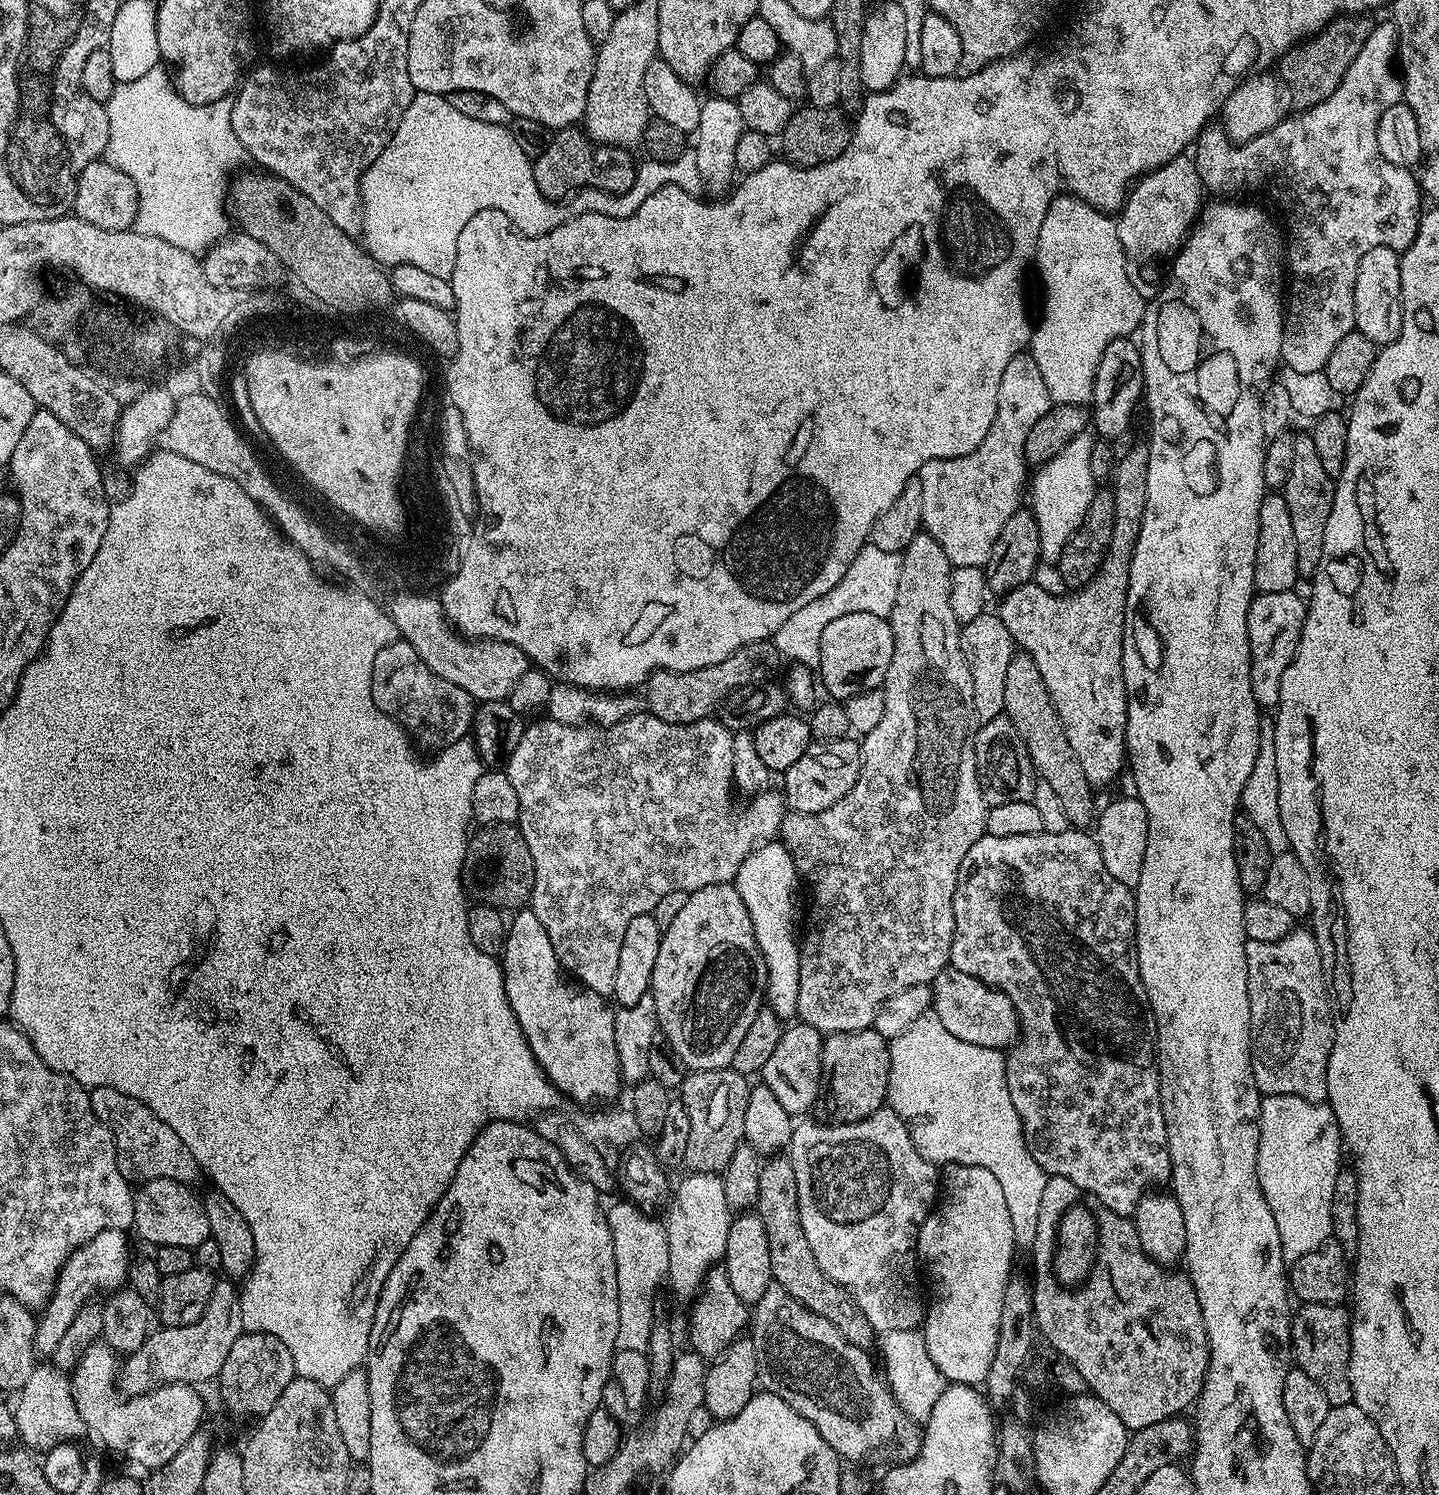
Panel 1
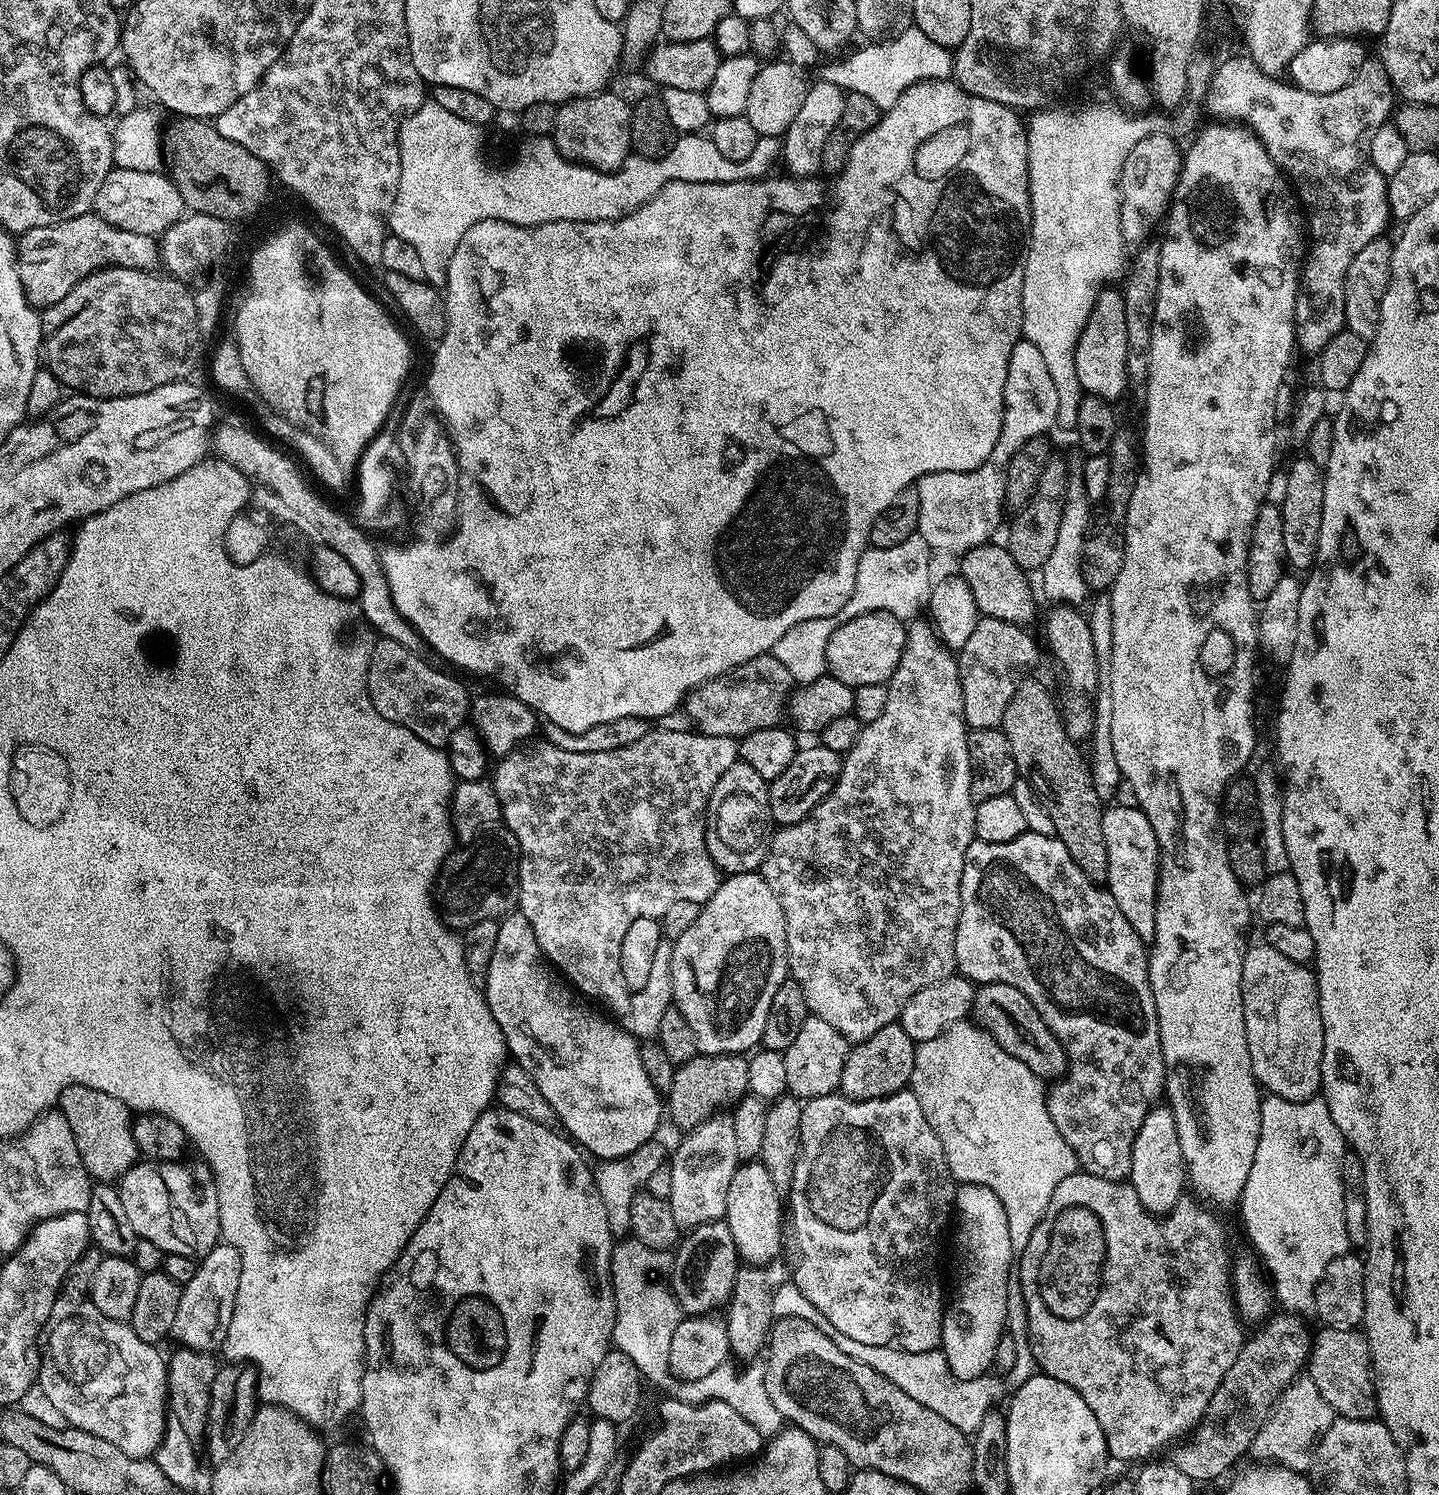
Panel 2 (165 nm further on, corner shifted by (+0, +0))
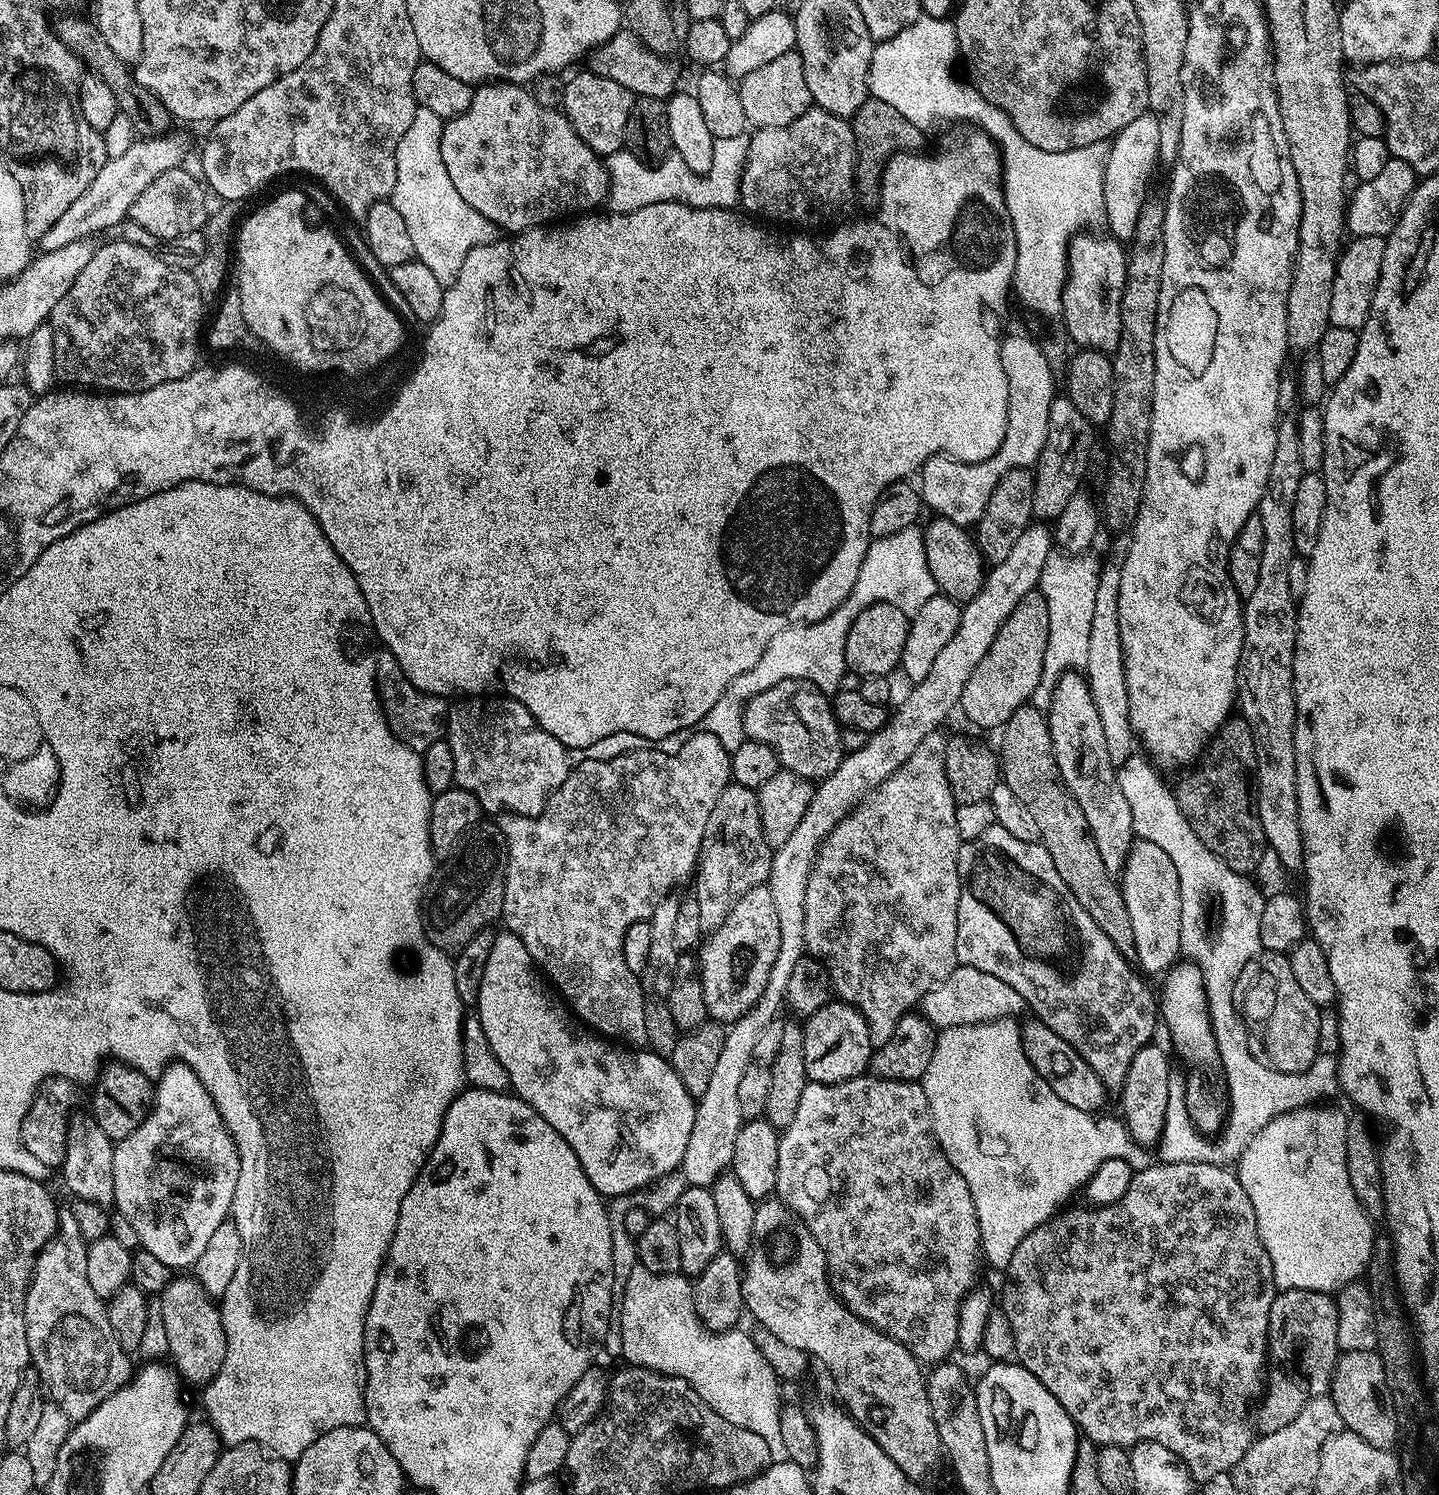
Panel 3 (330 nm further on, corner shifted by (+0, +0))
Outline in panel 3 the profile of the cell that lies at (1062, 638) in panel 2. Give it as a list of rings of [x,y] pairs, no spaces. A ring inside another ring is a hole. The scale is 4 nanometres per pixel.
[[[1061,678],[1056,683],[1050,697],[1050,711],[1046,716],[1055,771],[1063,787],[1085,812],[1090,840],[1100,851],[1102,862],[1109,873],[1116,874],[1123,869],[1124,860],[1134,843],[1130,806],[1120,793],[1117,773],[1106,750],[1106,730],[1102,730],[1102,718],[1098,718],[1098,706],[1094,706],[1087,679],[1068,679]]]

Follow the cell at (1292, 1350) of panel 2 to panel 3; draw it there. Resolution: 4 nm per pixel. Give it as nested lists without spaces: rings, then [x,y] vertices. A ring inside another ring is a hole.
[[[1285,1288],[1277,1291],[1270,1306],[1268,1330],[1270,1352],[1273,1357],[1276,1355],[1276,1381],[1269,1388],[1267,1385],[1259,1401],[1260,1424],[1265,1433],[1290,1426],[1290,1422],[1302,1414],[1302,1406],[1309,1400],[1310,1393],[1329,1391],[1330,1377],[1340,1348],[1338,1306],[1327,1292]]]

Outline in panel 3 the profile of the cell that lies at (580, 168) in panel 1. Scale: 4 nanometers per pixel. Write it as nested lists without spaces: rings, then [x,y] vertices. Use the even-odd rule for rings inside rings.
[[[581,70],[577,76],[567,77],[562,111],[570,126],[574,126],[578,138],[582,138],[582,142],[586,142],[586,146],[590,146],[590,150],[597,152],[601,158],[606,158],[624,148],[626,122],[630,118],[633,99],[626,86],[618,86],[618,82],[610,78]]]

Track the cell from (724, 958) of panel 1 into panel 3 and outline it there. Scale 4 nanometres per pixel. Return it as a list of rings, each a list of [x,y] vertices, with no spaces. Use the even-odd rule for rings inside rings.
[[[766,887],[750,889],[738,898],[737,904],[730,910],[725,921],[717,929],[707,933],[706,939],[699,945],[700,981],[702,995],[706,998],[706,1010],[709,1017],[717,1022],[731,1022],[742,1018],[754,1002],[758,1002],[758,994],[762,994],[766,986],[766,977],[770,974],[770,966],[778,956],[778,914],[774,911],[774,898],[770,898],[770,890]]]

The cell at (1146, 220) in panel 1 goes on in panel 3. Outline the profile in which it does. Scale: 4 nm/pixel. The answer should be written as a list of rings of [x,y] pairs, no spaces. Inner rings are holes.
[[[1145,114],[1134,118],[1130,126],[1126,126],[1121,132],[1116,133],[1111,141],[1112,149],[1108,152],[1108,160],[1103,161],[1104,166],[1104,206],[1103,219],[1108,219],[1107,231],[1121,242],[1132,242],[1135,231],[1138,230],[1139,216],[1142,214],[1148,199],[1148,183],[1152,180],[1152,171],[1156,168],[1156,160],[1161,159],[1160,135],[1158,134],[1158,122],[1151,114]]]

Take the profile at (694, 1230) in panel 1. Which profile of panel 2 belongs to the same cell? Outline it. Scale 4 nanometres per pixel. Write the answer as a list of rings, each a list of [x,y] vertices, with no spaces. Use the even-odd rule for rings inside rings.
[[[713,1114],[698,1126],[687,1129],[683,1136],[684,1141],[677,1146],[676,1153],[673,1151],[670,1156],[672,1173],[668,1176],[666,1199],[674,1214],[674,1222],[681,1229],[691,1230],[699,1224],[724,1219],[726,1190],[730,1190],[730,1178],[734,1178],[734,1170],[741,1159],[734,1146],[731,1115]]]

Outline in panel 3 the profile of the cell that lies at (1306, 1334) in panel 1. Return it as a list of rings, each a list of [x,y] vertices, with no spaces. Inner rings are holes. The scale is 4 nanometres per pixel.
[[[1345,1351],[1336,1361],[1330,1377],[1330,1395],[1344,1428],[1364,1439],[1371,1446],[1391,1449],[1397,1443],[1396,1407],[1392,1405],[1392,1392],[1388,1388],[1388,1379],[1379,1351],[1350,1352]]]

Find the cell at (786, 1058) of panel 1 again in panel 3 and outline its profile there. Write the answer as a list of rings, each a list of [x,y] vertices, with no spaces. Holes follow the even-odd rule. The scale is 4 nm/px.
[[[833,999],[803,1021],[802,1054],[806,1058],[806,1074],[813,1084],[837,1084],[863,1076],[869,1071],[874,1051],[871,1030],[863,1014],[843,1000]]]

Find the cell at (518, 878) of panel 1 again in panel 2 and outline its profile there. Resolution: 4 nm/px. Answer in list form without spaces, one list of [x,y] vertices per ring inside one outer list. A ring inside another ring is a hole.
[[[503,826],[489,828],[488,831],[471,840],[469,844],[460,844],[449,852],[434,885],[434,903],[441,920],[453,930],[463,930],[478,922],[499,921],[517,907],[520,898],[520,847],[518,838]]]

